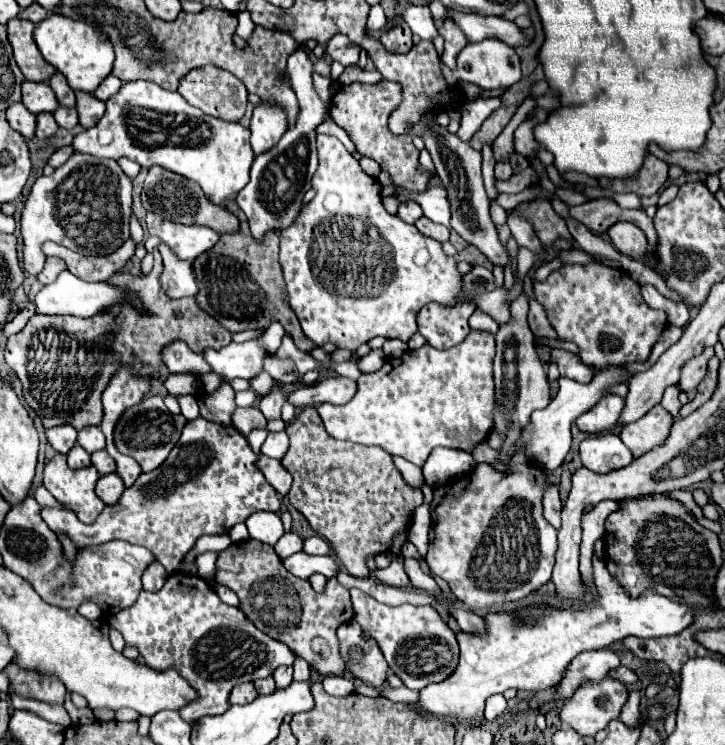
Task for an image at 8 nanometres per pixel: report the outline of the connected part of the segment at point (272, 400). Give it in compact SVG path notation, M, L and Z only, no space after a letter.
M270 391L262 401L260 401L260 411L264 413L266 419L278 419L282 403L286 401L286 395L282 391Z

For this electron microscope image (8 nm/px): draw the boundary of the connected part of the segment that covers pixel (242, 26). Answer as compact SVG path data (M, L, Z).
M248 9L240 11L240 23L238 23L238 35L240 35L242 39L248 39L248 35L252 33L252 29L254 29L254 23L252 23L252 19L250 19L250 13L248 13Z

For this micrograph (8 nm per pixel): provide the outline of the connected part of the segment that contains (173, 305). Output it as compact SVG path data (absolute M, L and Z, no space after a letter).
M154 251L154 257L156 257L156 261L154 261L154 269L150 275L132 277L130 273L114 273L108 281L114 287L120 287L132 295L138 295L140 303L144 303L144 307L146 307L146 313L136 311L136 307L128 305L128 303L116 303L116 305L110 305L106 313L100 313L100 315L94 315L88 319L74 317L74 315L34 315L34 317L30 317L28 325L20 333L8 337L4 359L16 371L18 379L22 381L24 399L38 413L44 427L72 425L74 429L80 431L88 425L98 425L102 421L102 391L106 389L108 381L114 377L116 369L122 365L130 367L134 363L134 357L142 365L138 375L156 379L156 377L160 377L162 349L166 345L170 345L174 341L184 341L196 353L204 353L206 349L222 349L232 341L232 333L226 327L222 327L212 315L208 315L204 309L200 309L194 297L170 299L162 291L162 285L160 285L162 257L158 251Z

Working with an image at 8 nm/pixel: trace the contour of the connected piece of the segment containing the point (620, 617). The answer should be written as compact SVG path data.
M594 557L594 583L598 589L598 597L588 605L558 609L548 605L532 605L522 607L516 611L506 613L486 613L486 635L472 635L466 631L458 631L456 639L460 643L460 663L458 669L446 679L444 683L424 687L420 691L420 707L428 713L434 713L438 717L454 717L458 721L464 721L464 727L468 723L480 723L484 719L486 697L494 693L504 693L506 689L526 689L526 691L540 691L550 689L560 683L564 677L566 667L570 661L580 653L588 649L602 649L612 643L618 643L630 635L634 637L662 637L662 635L676 635L684 631L694 621L694 611L686 603L678 603L674 599L668 599L652 589L644 591L636 599L628 595L628 591L608 573L606 565Z

